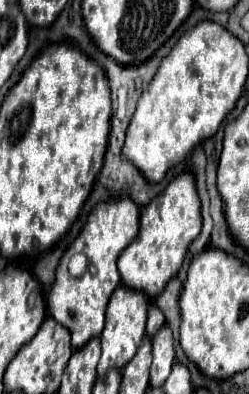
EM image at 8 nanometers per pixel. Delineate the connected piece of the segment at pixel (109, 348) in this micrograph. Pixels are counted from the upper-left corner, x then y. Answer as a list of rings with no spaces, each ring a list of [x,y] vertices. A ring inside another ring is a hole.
[[[122,285],[114,291],[114,295],[110,297],[108,309],[106,309],[106,325],[104,325],[104,331],[100,335],[102,357],[98,361],[98,377],[104,377],[110,369],[122,369],[134,357],[134,353],[144,337],[146,311],[148,311],[146,295],[138,293],[136,289],[126,289]]]

